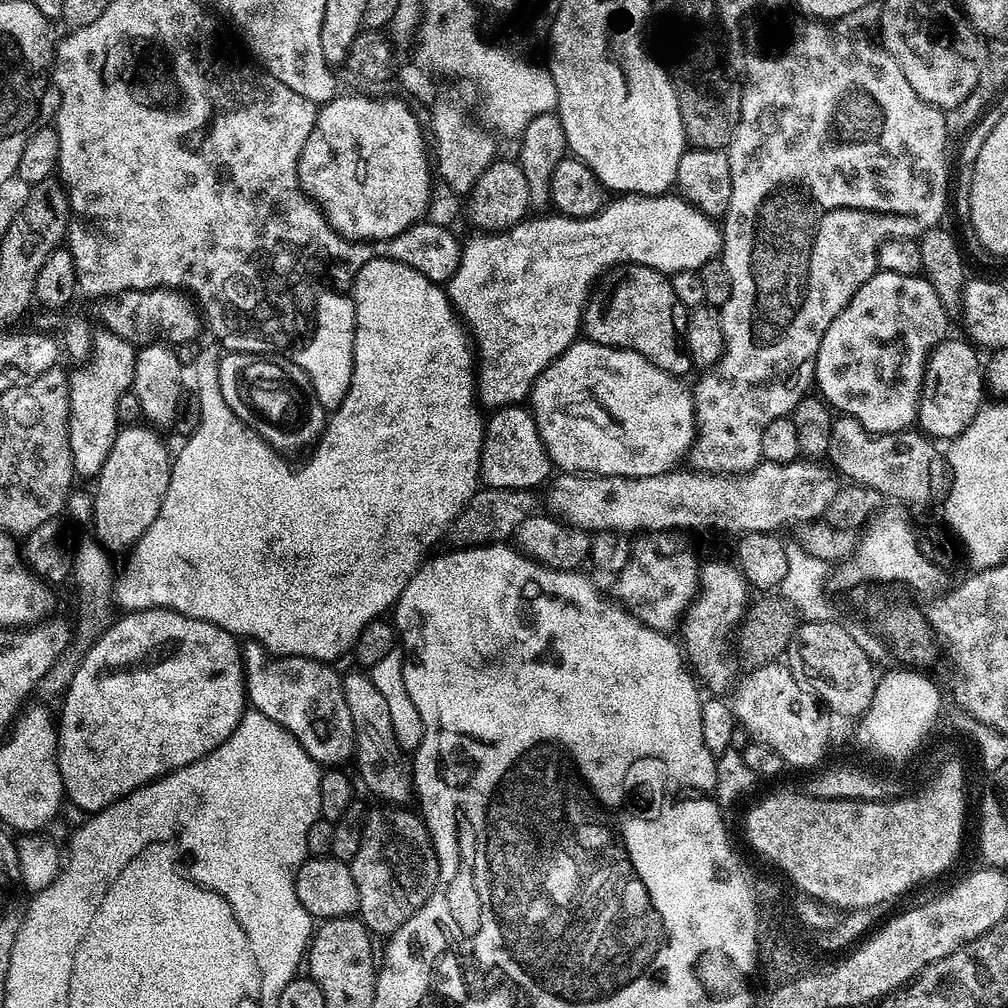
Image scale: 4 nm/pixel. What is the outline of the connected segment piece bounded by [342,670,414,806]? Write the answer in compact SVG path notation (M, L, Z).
M356 670L343 677L346 706L350 706L350 718L354 718L356 727L355 763L360 763L360 776L364 784L376 796L388 800L389 805L404 806L408 799L413 799L413 765L404 755L405 749L396 740L396 731L392 725L392 715L382 690L374 686L371 675L364 670Z

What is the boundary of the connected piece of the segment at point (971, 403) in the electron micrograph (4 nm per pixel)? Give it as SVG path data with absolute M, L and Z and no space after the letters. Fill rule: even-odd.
M959 339L941 340L928 352L924 361L924 383L920 385L916 418L919 431L940 442L951 441L953 436L966 430L966 426L972 424L973 418L981 410L980 399L986 396L986 384L982 379L982 360L976 357L977 349L967 339Z

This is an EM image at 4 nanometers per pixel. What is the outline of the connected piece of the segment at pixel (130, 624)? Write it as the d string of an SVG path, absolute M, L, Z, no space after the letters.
M145 608L139 612L128 612L124 614L121 620L120 617L113 619L110 627L94 642L93 648L89 650L89 653L85 656L85 660L78 666L78 672L74 674L73 682L71 686L69 686L68 691L63 694L62 701L64 701L64 725L61 723L58 728L58 763L60 765L60 777L64 780L66 794L70 800L72 798L78 807L85 808L85 813L91 814L99 812L101 808L108 807L108 805L113 804L115 800L120 800L123 796L129 796L135 788L141 788L143 784L151 784L152 781L158 780L162 776L167 776L170 772L175 772L177 768L184 768L188 764L193 764L195 760L201 760L204 756L207 756L209 752L214 751L218 746L222 746L222 742L226 742L226 738L230 738L230 734L234 734L234 730L239 726L240 720L246 711L246 675L244 672L242 644L237 637L226 631L225 628L219 628L205 620L183 616L182 613L174 612L170 608Z

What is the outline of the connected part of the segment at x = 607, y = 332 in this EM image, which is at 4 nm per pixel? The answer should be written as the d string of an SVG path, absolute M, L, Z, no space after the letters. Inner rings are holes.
M628 264L625 269L613 288L595 289L588 296L583 305L583 335L593 344L636 352L671 376L687 377L694 365L682 339L686 308L680 305L671 279L650 264Z

